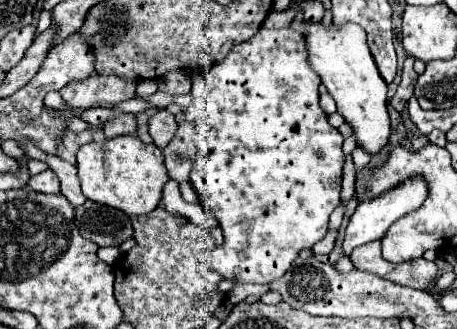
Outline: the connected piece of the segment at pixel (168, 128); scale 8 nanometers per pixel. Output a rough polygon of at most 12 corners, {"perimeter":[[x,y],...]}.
{"perimeter":[[167,109],[149,119],[149,135],[159,149],[169,145],[177,121]]}

